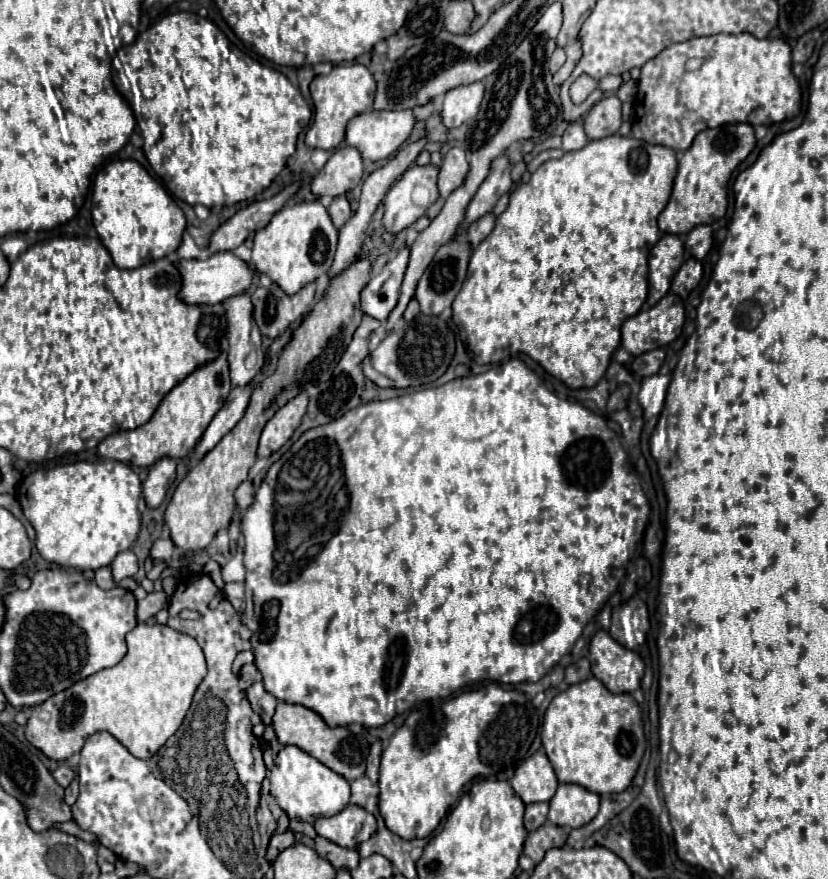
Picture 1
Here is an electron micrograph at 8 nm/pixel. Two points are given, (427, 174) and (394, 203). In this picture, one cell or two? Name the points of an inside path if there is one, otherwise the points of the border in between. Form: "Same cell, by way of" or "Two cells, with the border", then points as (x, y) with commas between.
Same cell, by way of (407, 186), (397, 203)

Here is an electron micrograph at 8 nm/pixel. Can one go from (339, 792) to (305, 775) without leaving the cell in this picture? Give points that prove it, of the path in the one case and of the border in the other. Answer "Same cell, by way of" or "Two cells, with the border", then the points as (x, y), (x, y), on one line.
Same cell, by way of (328, 792)

